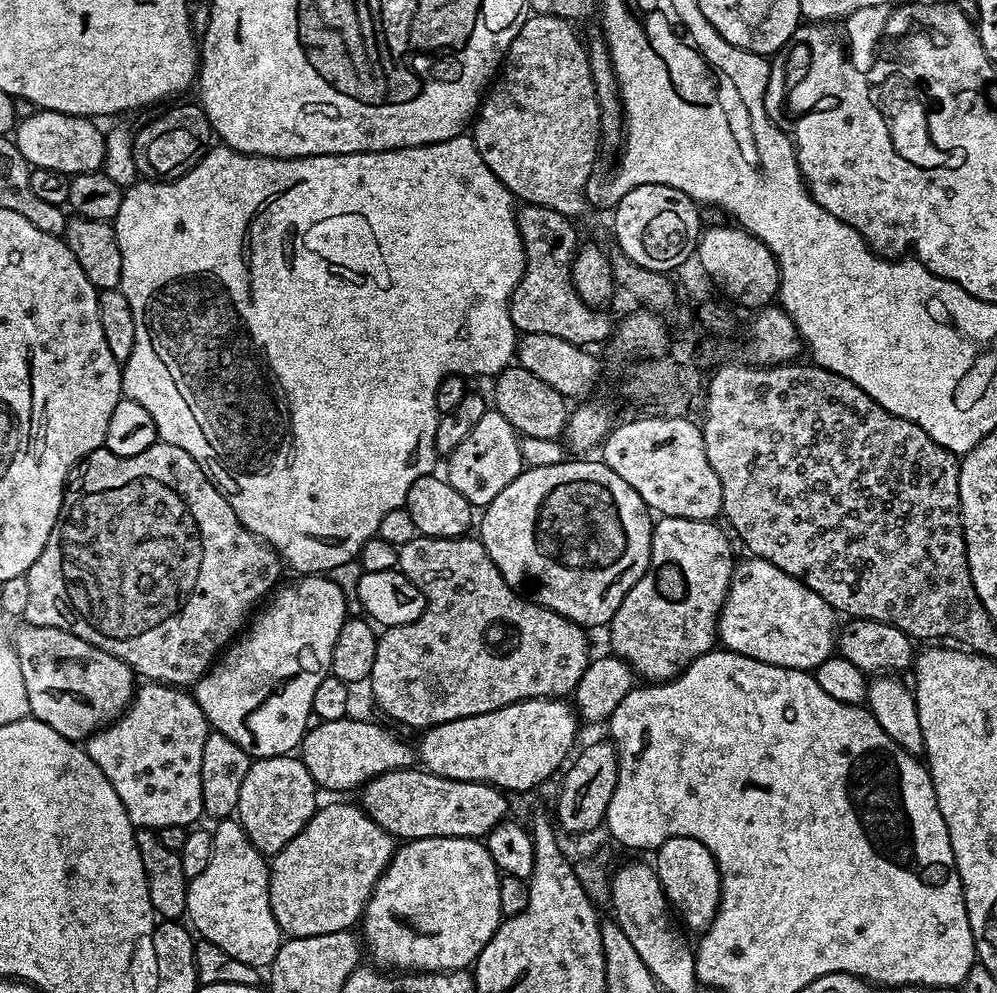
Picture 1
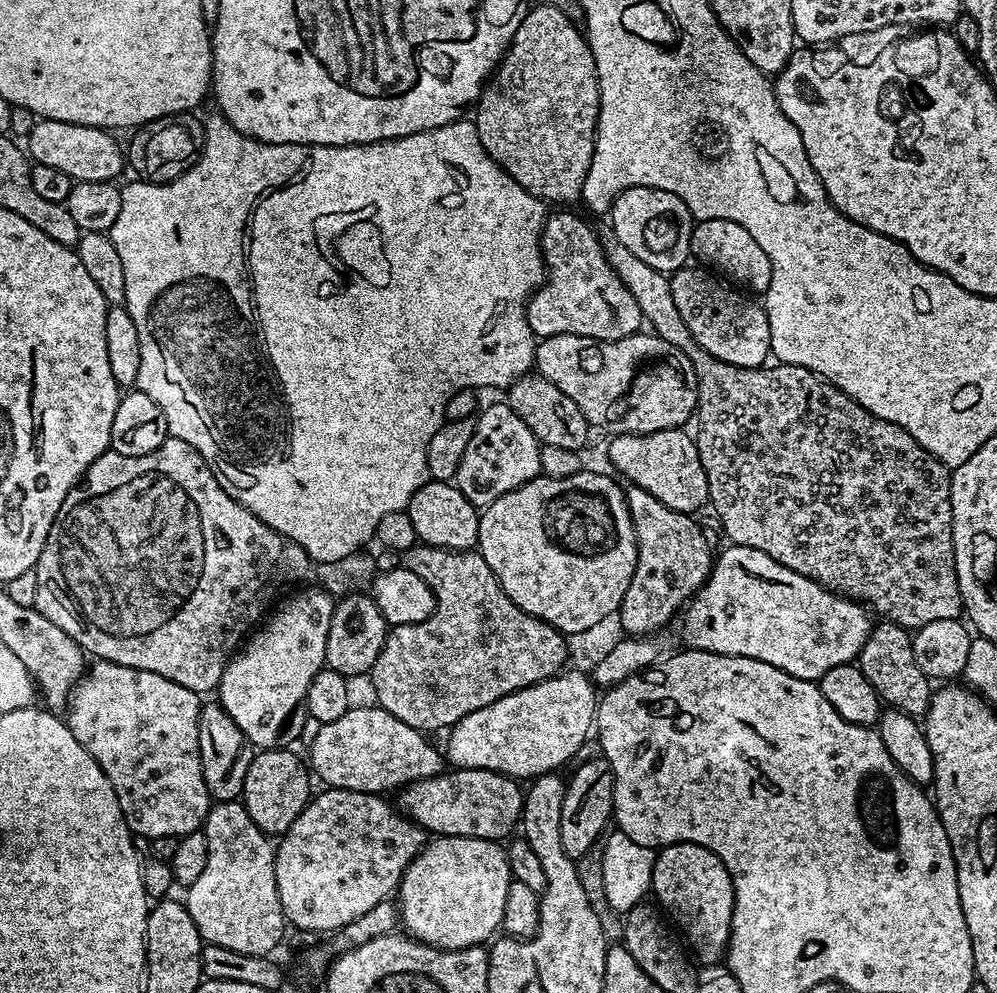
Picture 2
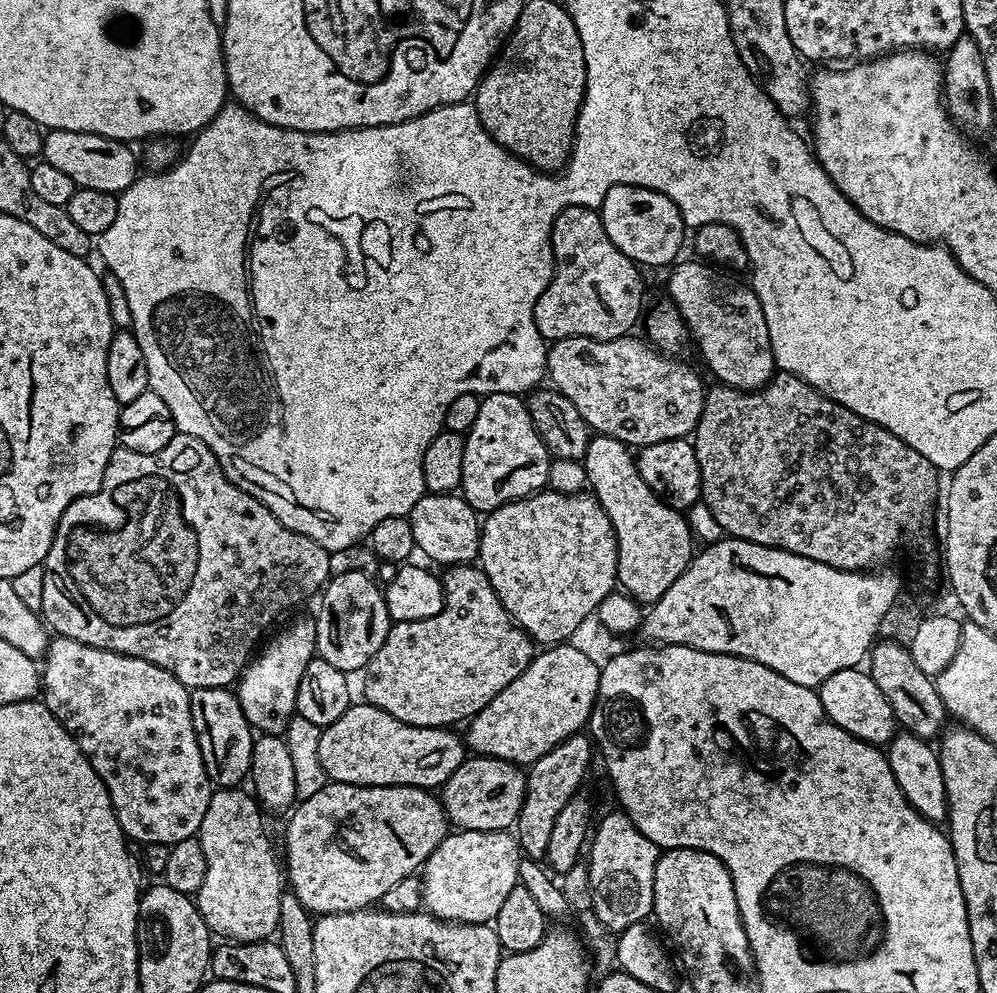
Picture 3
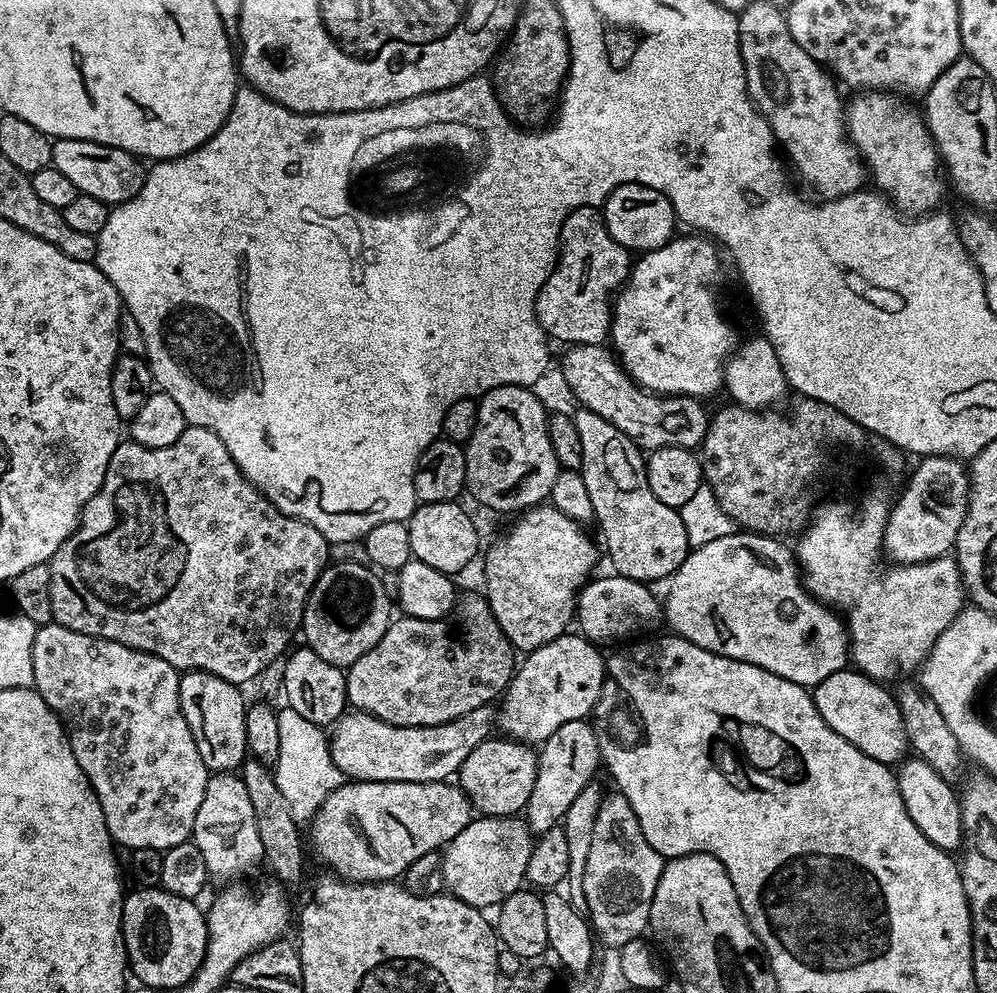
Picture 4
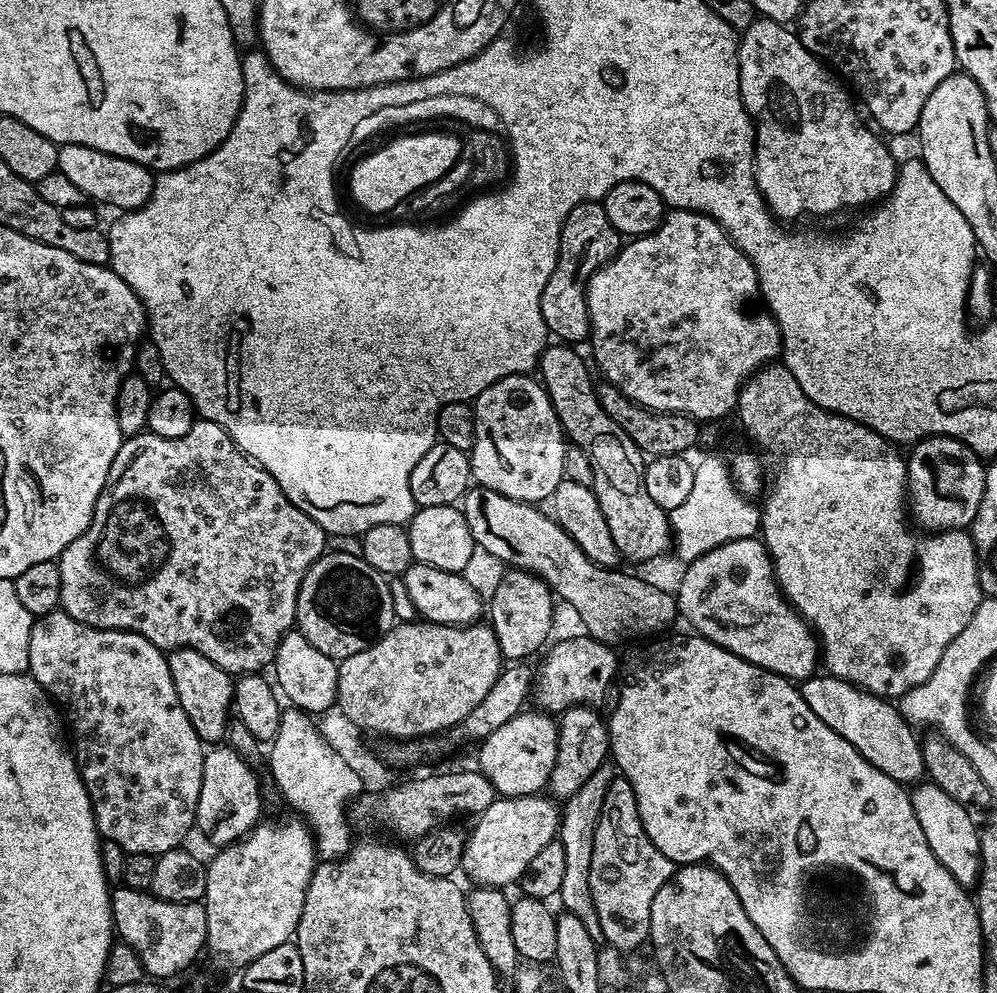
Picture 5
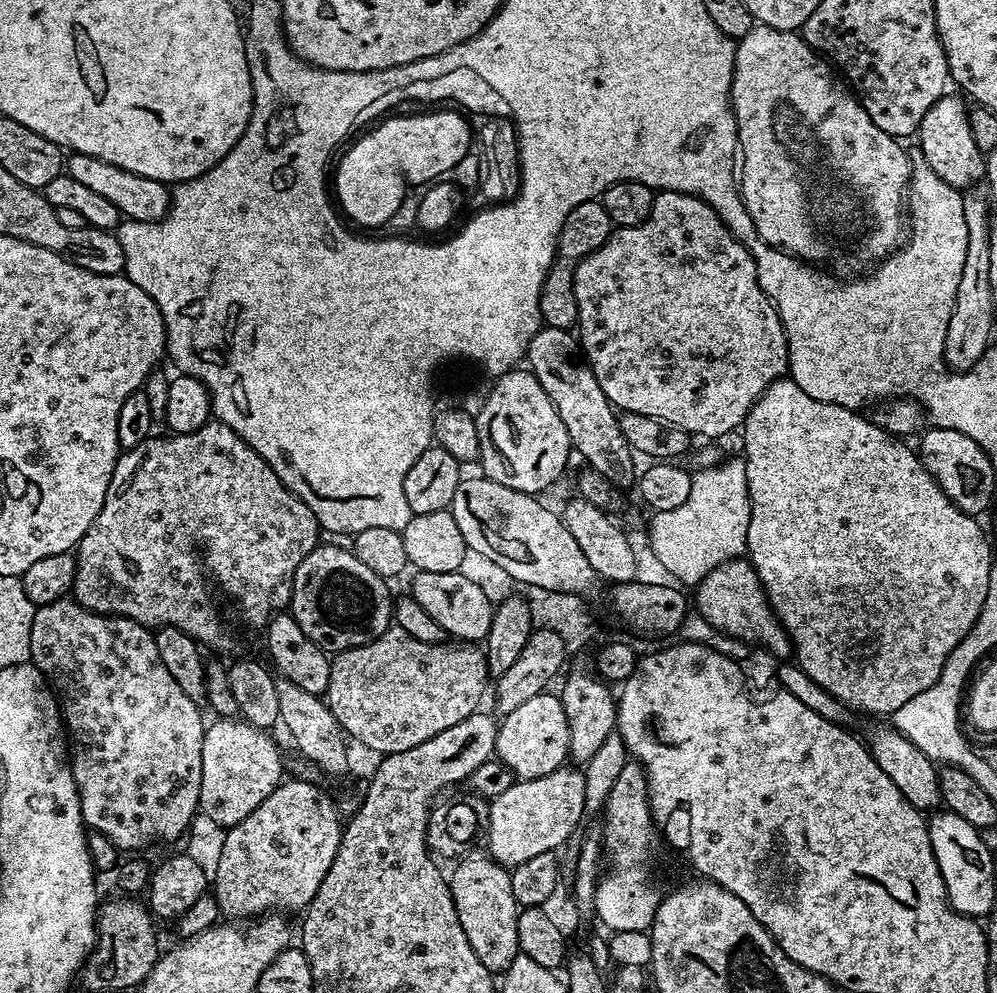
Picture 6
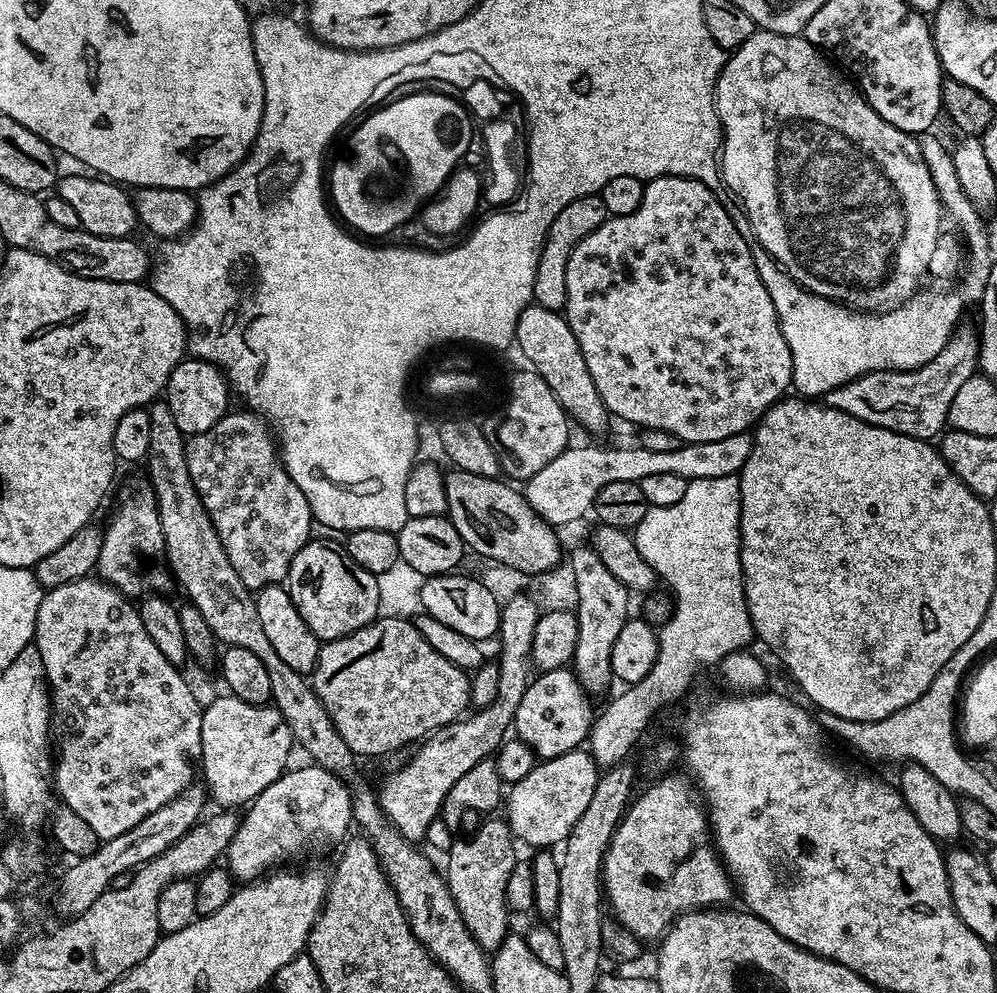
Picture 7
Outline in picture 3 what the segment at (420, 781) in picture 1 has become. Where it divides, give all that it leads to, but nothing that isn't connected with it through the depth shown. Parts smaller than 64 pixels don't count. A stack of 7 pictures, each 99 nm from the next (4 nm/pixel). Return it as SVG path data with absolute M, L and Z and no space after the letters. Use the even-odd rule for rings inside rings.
M469 755L450 774L450 778L439 789L440 805L448 815L449 825L465 832L507 832L515 825L518 814L522 810L524 791L526 790L526 772L521 765L512 764L509 760L499 760L493 756Z

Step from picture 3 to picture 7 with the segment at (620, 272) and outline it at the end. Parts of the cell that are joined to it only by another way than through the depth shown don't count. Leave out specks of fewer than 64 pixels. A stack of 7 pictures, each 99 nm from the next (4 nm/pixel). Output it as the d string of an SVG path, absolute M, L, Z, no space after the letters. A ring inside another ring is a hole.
M599 194L594 196L583 196L570 206L565 206L558 218L550 222L550 230L546 234L546 242L542 246L542 254L538 258L538 274L534 274L534 286L532 287L532 299L537 305L545 307L546 310L560 312L566 302L566 262L570 262L570 254L578 246L582 238L586 238L602 222L608 219L609 214Z

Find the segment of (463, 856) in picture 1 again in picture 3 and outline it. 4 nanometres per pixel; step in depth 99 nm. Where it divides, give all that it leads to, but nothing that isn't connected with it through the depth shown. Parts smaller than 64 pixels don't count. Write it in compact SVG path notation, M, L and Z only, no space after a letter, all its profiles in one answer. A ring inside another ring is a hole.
M463 830L453 831L441 844L438 850L434 850L428 855L428 861L422 869L422 904L427 911L440 920L450 920L453 924L486 924L495 921L498 909L502 907L502 901L518 886L520 878L520 862L522 853L520 845L511 831L507 832L465 832Z

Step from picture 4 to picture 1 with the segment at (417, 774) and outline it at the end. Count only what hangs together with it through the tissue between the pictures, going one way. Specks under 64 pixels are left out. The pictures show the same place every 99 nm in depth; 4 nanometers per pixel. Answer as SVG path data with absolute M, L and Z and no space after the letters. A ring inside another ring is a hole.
M322 720L321 725L304 733L298 749L299 759L303 760L306 770L321 788L332 792L348 792L387 772L399 772L414 764L414 748L400 736L395 736L380 724L368 720Z

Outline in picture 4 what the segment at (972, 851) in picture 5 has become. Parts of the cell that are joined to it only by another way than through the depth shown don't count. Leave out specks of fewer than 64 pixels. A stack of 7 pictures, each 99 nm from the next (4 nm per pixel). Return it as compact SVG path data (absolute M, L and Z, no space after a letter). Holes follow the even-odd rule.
M919 758L905 759L896 772L896 781L902 802L906 802L906 814L914 818L914 826L918 826L918 830L922 830L934 846L946 853L955 853L955 848L957 851L964 842L964 823L957 789L948 784L946 778L934 770L934 766Z

